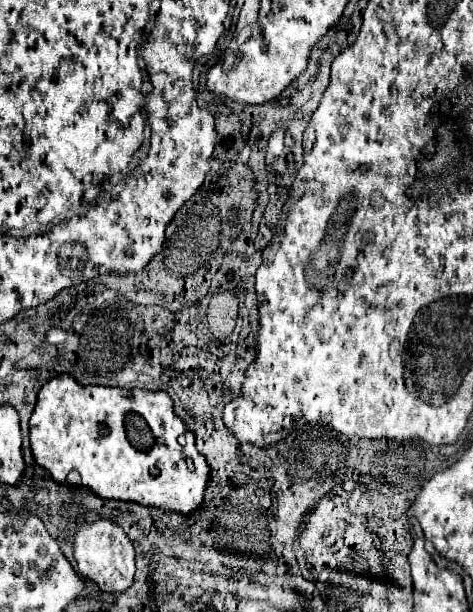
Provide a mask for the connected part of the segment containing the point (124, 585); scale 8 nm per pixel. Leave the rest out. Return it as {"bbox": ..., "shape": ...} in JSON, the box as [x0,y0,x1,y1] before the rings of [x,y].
{"bbox":[75,520,135,592],"shape":[[[99,520],[81,526],[75,534],[75,560],[79,574],[93,580],[103,592],[123,592],[133,584],[135,576],[135,552],[129,536],[119,524]]]}

